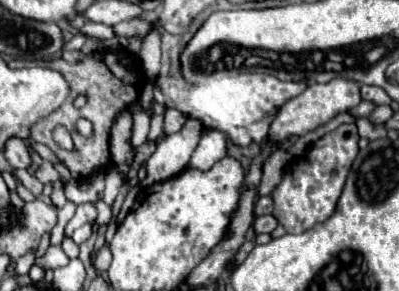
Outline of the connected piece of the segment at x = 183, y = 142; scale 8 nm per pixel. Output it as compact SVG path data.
M189 118L177 134L161 138L157 142L157 150L147 160L147 176L139 182L139 186L144 188L179 174L189 164L201 140L201 126L203 124L199 120Z

